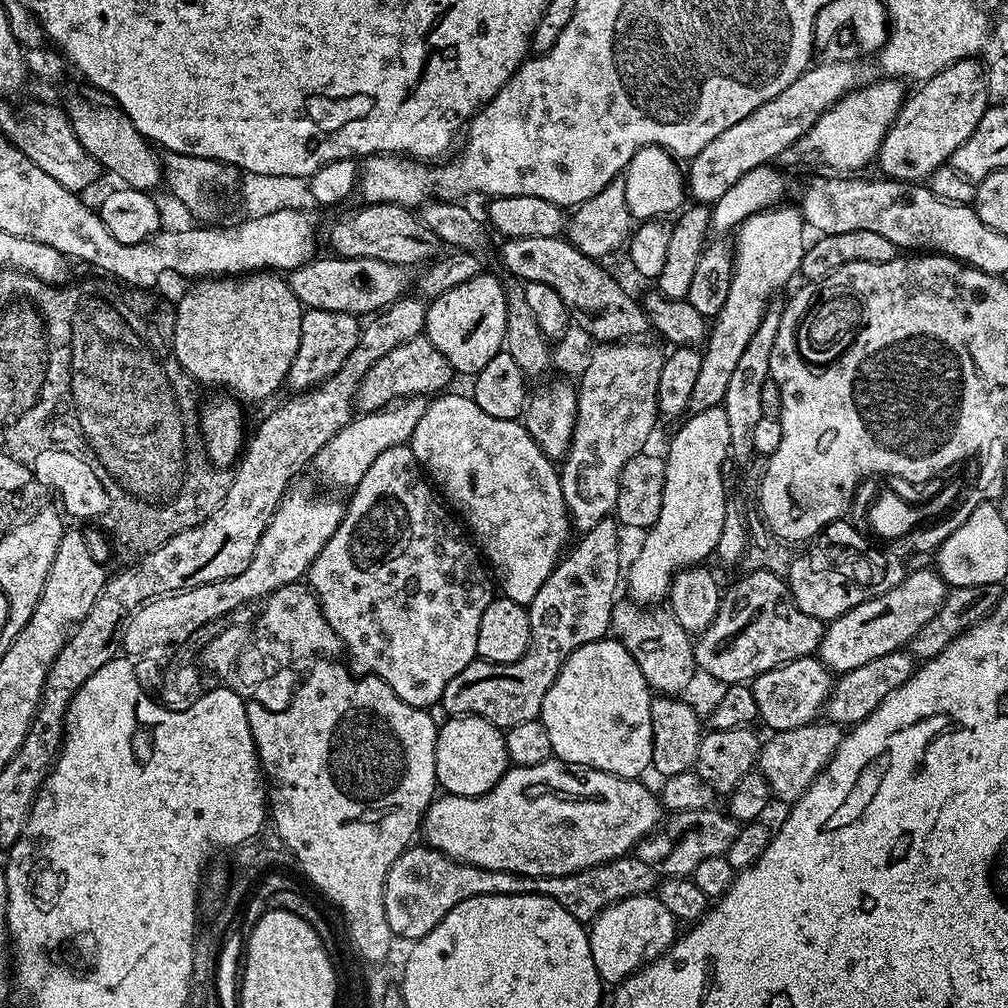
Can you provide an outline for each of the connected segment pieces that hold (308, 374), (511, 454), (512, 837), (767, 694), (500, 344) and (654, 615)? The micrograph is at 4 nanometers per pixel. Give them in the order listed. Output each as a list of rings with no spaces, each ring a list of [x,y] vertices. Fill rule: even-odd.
[[[309,308],[302,318],[302,334],[298,354],[288,371],[287,387],[299,394],[316,387],[326,378],[330,378],[346,362],[350,350],[356,348],[362,324],[351,312],[335,312],[334,310],[318,310]]]
[[[445,391],[427,403],[422,418],[418,418],[418,426],[414,426],[410,441],[412,453],[431,483],[442,493],[443,499],[454,509],[455,515],[470,532],[472,527],[471,535],[483,559],[490,565],[499,591],[500,588],[504,591],[501,592],[503,599],[527,606],[532,603],[534,594],[542,590],[542,582],[550,578],[570,544],[570,517],[562,498],[557,465],[549,460],[538,442],[534,442],[520,420],[490,418],[490,414],[478,407],[471,395],[459,396],[452,391]]]
[[[549,758],[535,764],[534,766],[512,766],[505,772],[504,777],[498,781],[486,794],[481,796],[449,796],[440,794],[433,799],[428,807],[422,821],[422,836],[425,836],[427,847],[437,848],[442,854],[446,854],[451,860],[457,860],[459,864],[469,864],[478,866],[486,870],[502,870],[503,872],[517,872],[519,876],[565,876],[581,872],[587,868],[593,868],[599,864],[605,864],[611,860],[618,859],[619,856],[629,855],[644,837],[655,832],[661,823],[660,812],[662,805],[657,793],[652,792],[640,780],[627,780],[618,778],[609,772],[599,772],[593,768],[577,768],[569,766],[562,760]]]
[[[815,655],[786,662],[774,670],[766,670],[751,681],[754,702],[758,702],[758,720],[772,732],[794,730],[813,723],[821,715],[834,685],[833,673]]]
[[[481,274],[470,278],[470,282],[462,282],[462,286],[454,286],[454,290],[446,290],[446,294],[435,297],[427,305],[428,313],[424,319],[423,335],[427,336],[434,346],[438,346],[442,358],[450,362],[453,373],[469,372],[475,374],[481,372],[494,358],[494,354],[504,348],[504,331],[506,330],[506,298],[504,297],[504,286],[499,279]]]
[[[617,599],[616,605],[612,607],[611,631],[615,639],[619,640],[623,648],[630,650],[630,658],[638,662],[638,670],[642,670],[642,678],[646,678],[653,693],[683,697],[697,670],[693,637],[682,630],[682,626],[678,626],[667,607],[641,606],[628,600]]]

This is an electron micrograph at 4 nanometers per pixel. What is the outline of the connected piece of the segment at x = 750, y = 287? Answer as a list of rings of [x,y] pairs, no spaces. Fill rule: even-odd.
[[[777,206],[767,212],[759,212],[746,218],[735,229],[732,281],[726,294],[722,310],[710,324],[706,336],[706,347],[702,352],[702,370],[698,370],[698,382],[694,382],[694,394],[690,405],[692,412],[723,405],[726,386],[742,359],[754,330],[762,322],[769,304],[773,303],[775,292],[780,292],[800,271],[804,257],[806,225],[799,207]]]

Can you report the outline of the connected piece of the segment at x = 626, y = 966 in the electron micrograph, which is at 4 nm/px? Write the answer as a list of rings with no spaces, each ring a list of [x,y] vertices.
[[[654,894],[622,898],[606,906],[606,910],[599,912],[588,928],[590,958],[594,958],[594,970],[598,970],[605,985],[619,984],[672,947],[672,943],[678,939],[676,927],[676,917],[670,914],[670,910],[666,910],[666,906],[662,906]]]

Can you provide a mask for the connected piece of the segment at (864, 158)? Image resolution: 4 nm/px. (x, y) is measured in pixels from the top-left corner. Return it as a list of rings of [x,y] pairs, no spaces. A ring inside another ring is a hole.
[[[879,78],[873,84],[865,83],[847,92],[830,110],[826,110],[810,126],[808,133],[794,146],[804,160],[817,160],[820,164],[832,168],[836,174],[856,174],[859,168],[875,161],[880,155],[880,147],[896,120],[896,115],[906,101],[905,85],[895,78]]]

